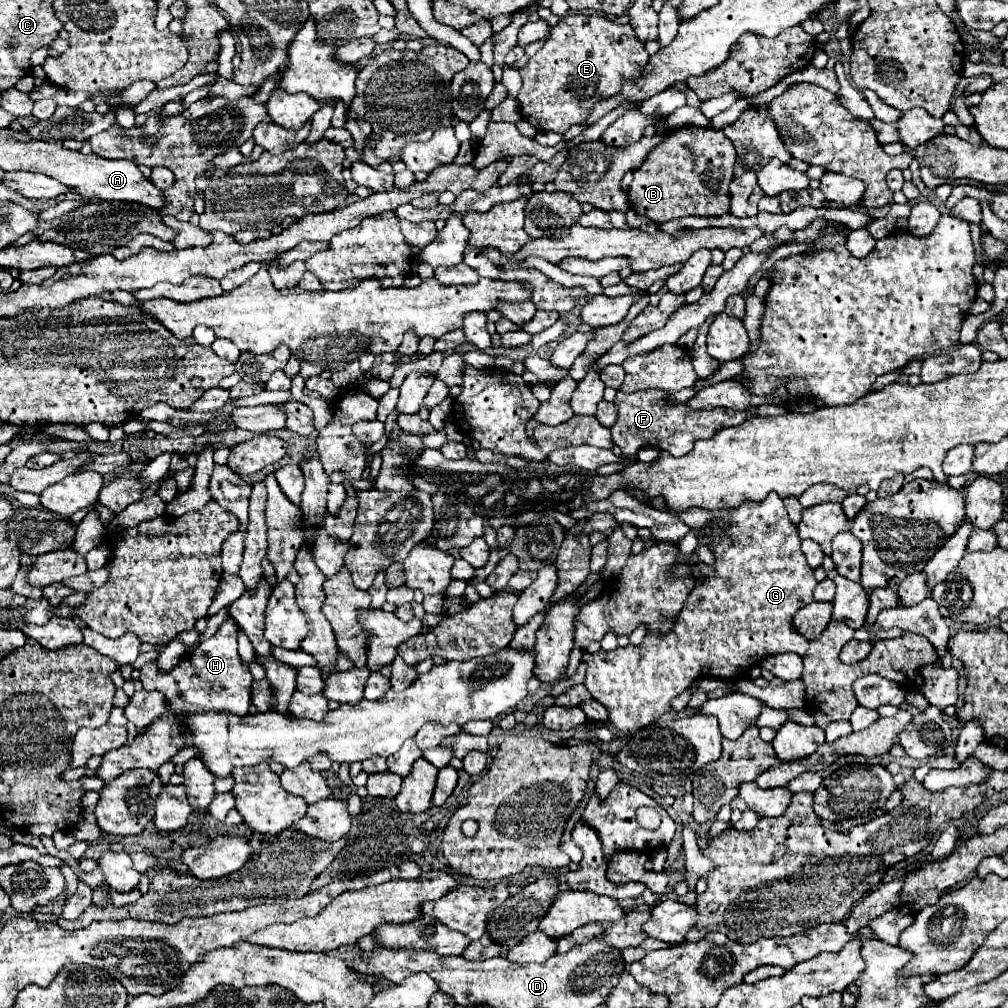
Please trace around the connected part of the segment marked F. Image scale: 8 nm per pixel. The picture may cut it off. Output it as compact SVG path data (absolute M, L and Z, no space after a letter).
M618 390L616 394L616 408L618 408L618 420L616 424L610 428L610 432L614 434L614 444L620 446L620 450L630 458L624 464L604 464L600 466L596 472L598 474L612 474L616 470L622 470L626 464L632 462L632 458L636 458L636 452L642 446L654 446L660 450L670 452L672 456L684 456L692 450L696 440L702 438L710 438L712 432L724 428L724 426L738 426L748 418L748 412L744 410L722 410L722 408L712 408L712 410L690 410L684 404L676 404L676 406L668 406L666 404L668 394L664 392L632 392L626 394L622 390Z

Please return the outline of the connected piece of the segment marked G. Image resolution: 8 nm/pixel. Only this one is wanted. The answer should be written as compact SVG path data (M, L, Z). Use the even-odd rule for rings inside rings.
M772 492L762 502L742 502L738 508L714 510L712 516L714 520L706 524L704 530L708 532L708 548L714 554L714 564L694 564L704 578L694 578L694 588L676 616L674 628L666 634L654 634L650 630L640 646L626 646L610 652L598 650L586 660L588 672L584 686L594 700L606 706L606 724L620 732L636 732L669 713L672 698L680 694L680 688L688 688L696 676L740 680L748 676L752 666L758 666L772 654L798 652L804 656L808 650L808 640L794 628L792 620L800 608L814 600L812 592L818 582L800 550L798 530L790 522L778 494Z

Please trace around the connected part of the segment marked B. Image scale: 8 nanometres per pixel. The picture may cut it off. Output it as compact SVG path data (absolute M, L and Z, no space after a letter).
M684 126L684 128L668 130L662 142L644 158L642 166L634 172L632 186L628 188L630 208L636 214L646 216L656 224L682 216L722 216L730 210L728 184L732 182L734 162L736 162L734 146L720 130L700 128L700 126Z

